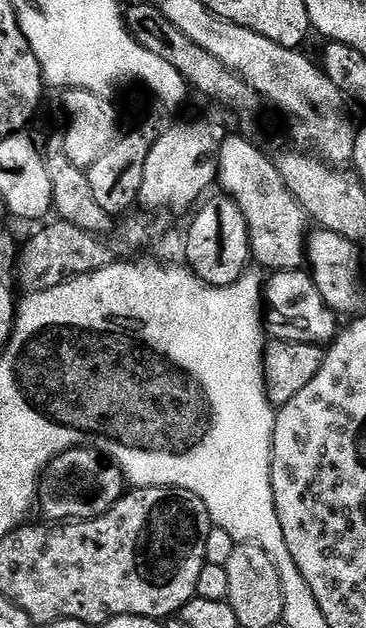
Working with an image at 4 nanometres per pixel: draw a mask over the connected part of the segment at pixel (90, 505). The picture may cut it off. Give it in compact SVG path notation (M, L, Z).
M75 449L56 456L38 481L36 511L54 525L95 519L103 515L124 494L124 480L113 466L107 465L93 450Z

